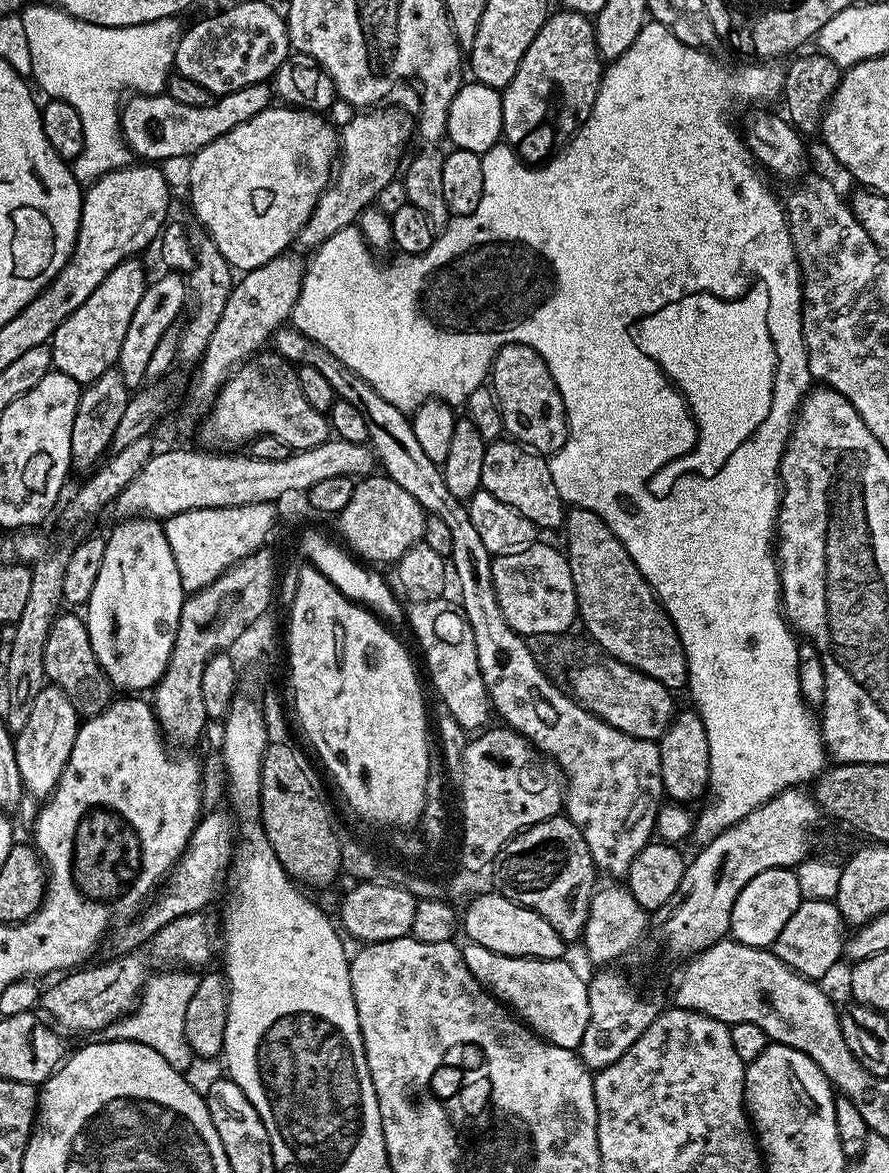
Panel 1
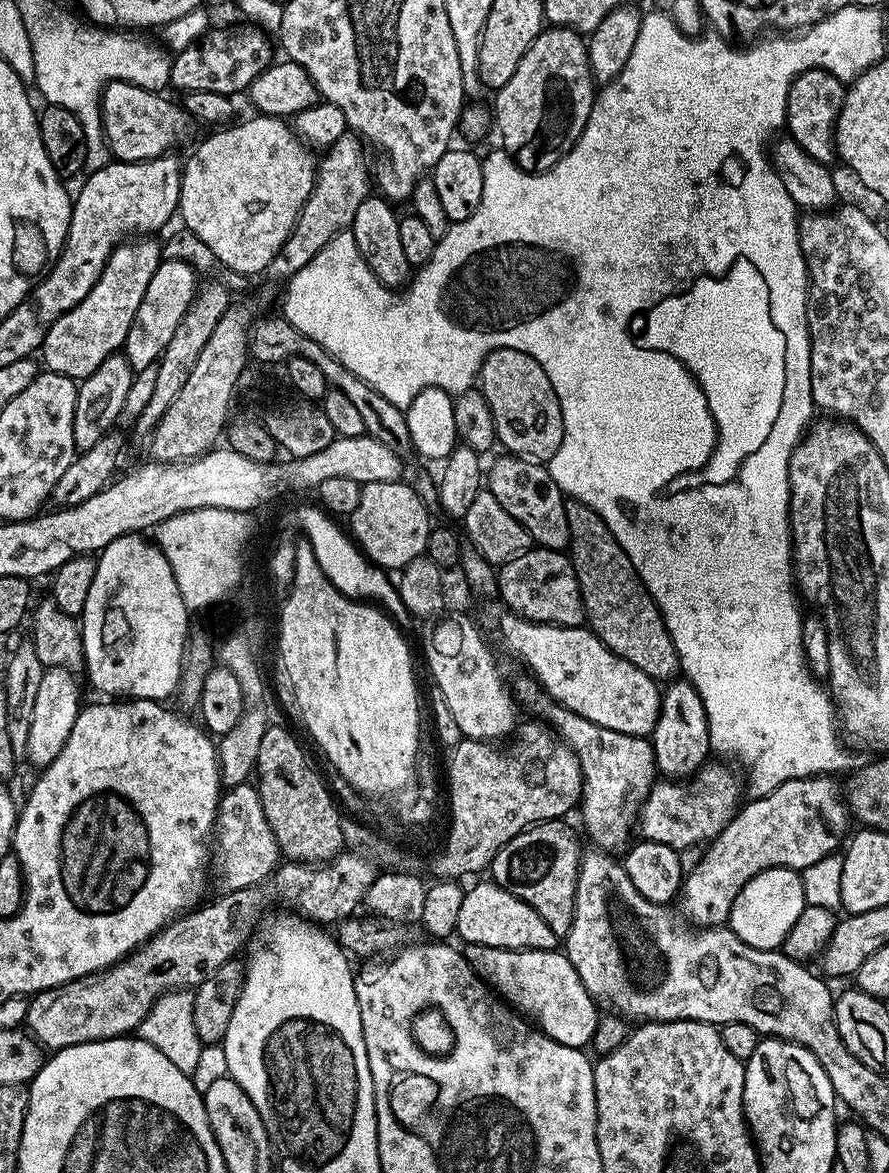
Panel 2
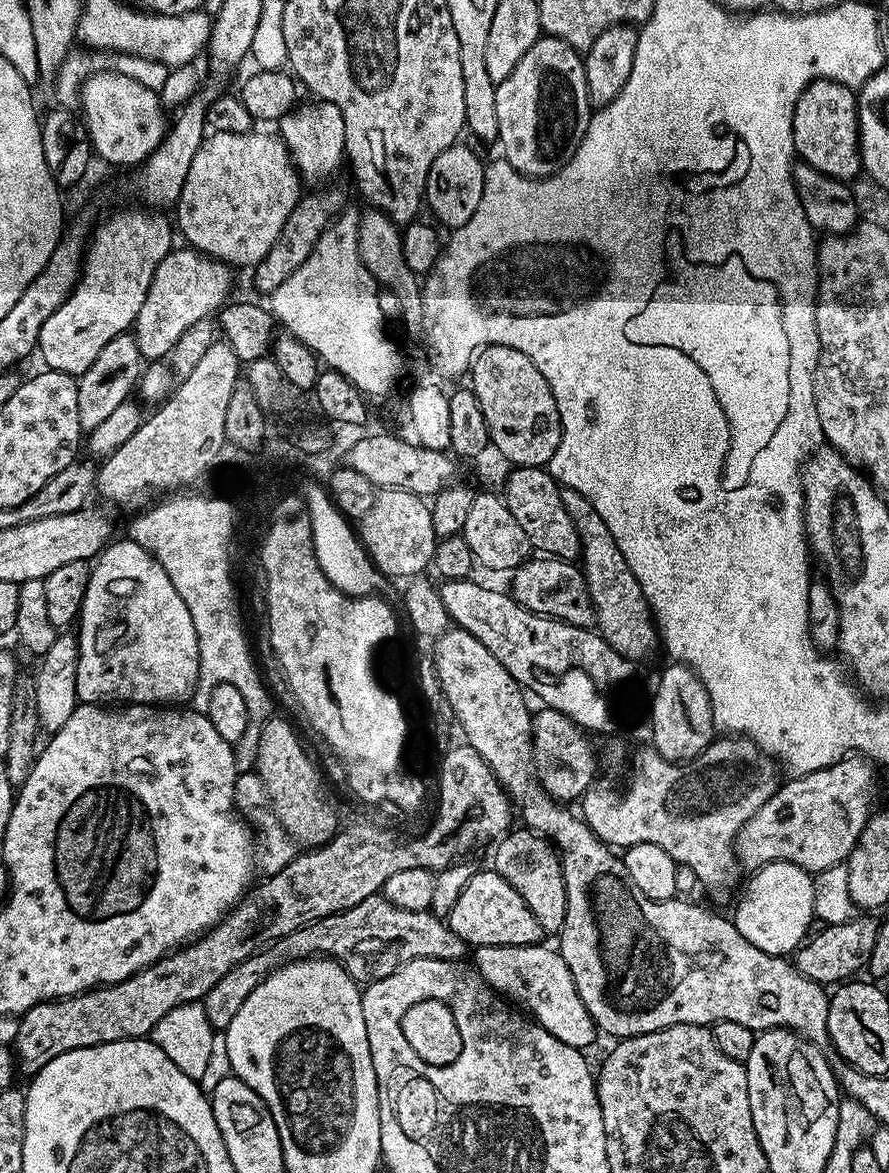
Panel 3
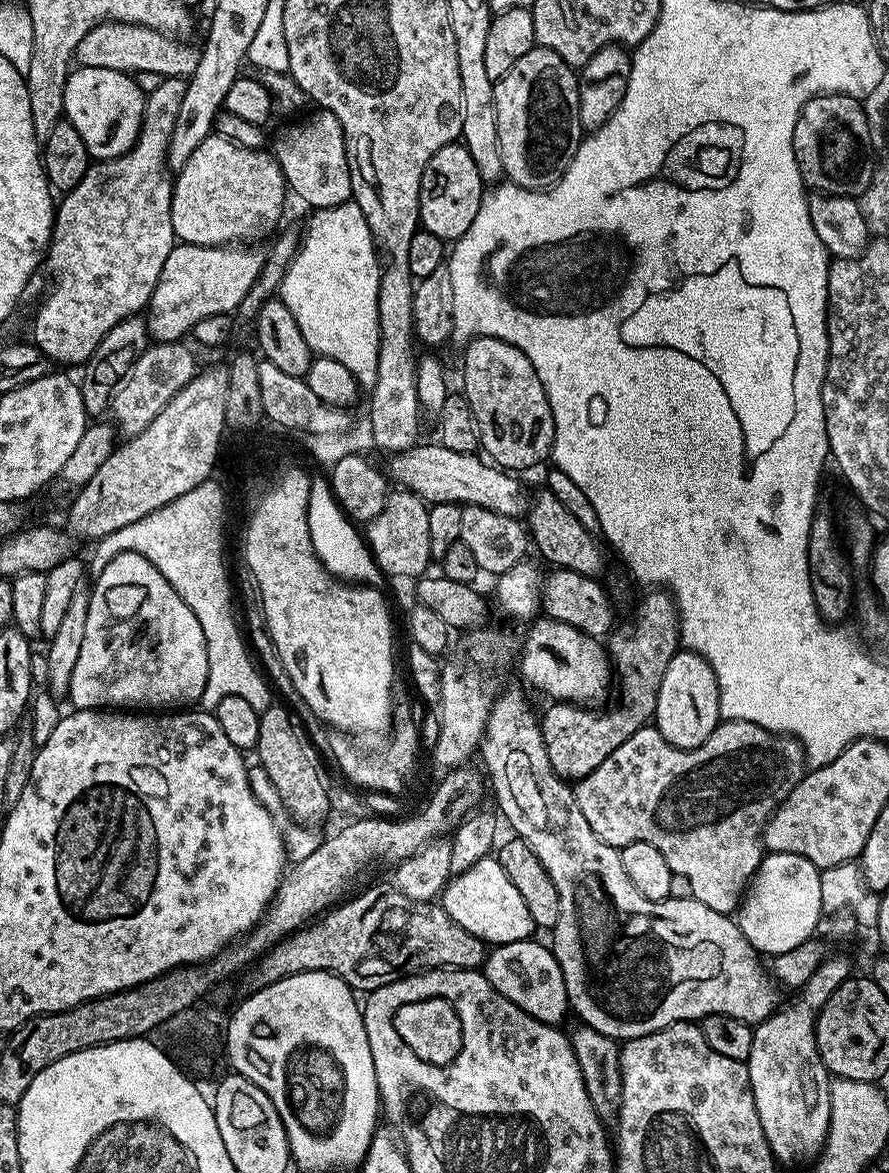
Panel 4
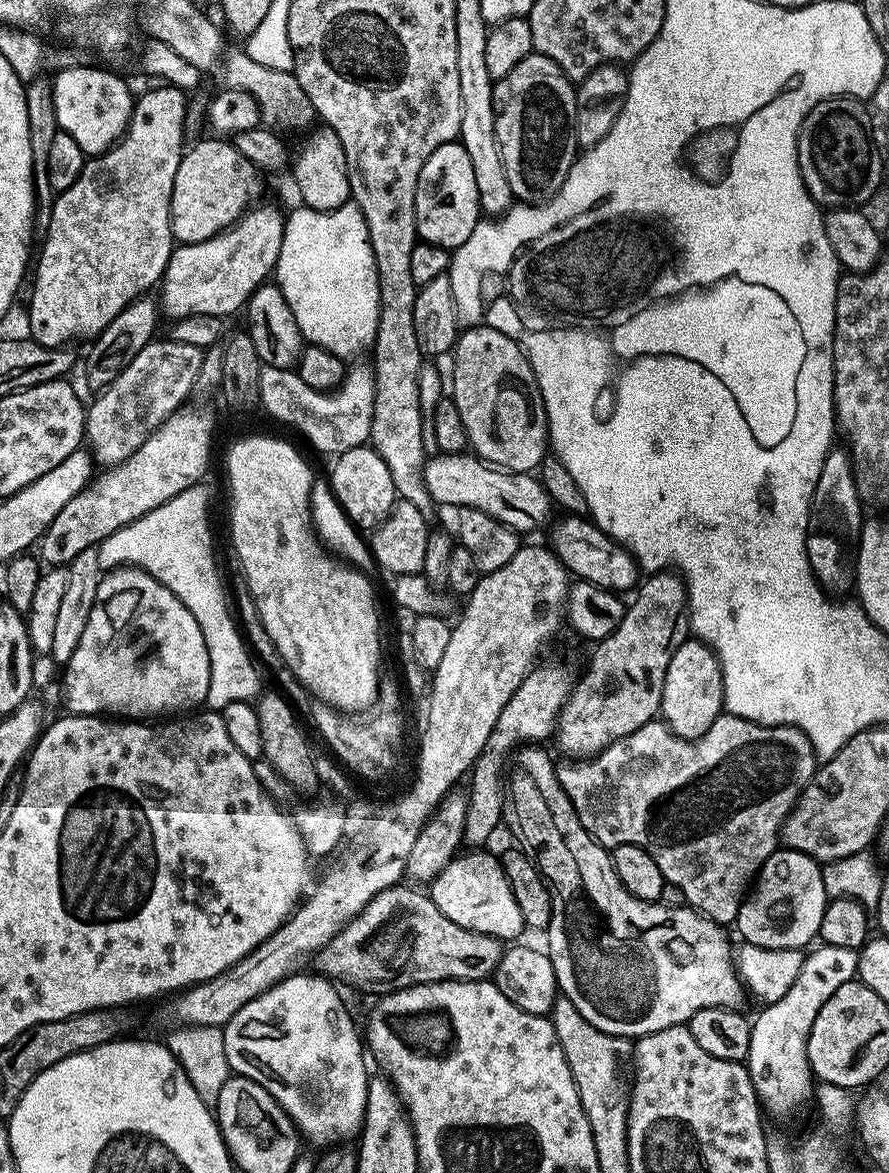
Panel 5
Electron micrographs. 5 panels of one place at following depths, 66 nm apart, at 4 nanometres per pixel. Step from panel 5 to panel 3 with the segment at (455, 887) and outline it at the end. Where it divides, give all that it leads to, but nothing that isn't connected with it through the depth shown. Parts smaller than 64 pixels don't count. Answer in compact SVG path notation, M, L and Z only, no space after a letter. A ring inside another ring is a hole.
M478 870L466 882L466 890L454 902L454 910L446 918L449 928L464 940L465 945L539 944L545 939L544 927L526 906L522 894L494 870Z

